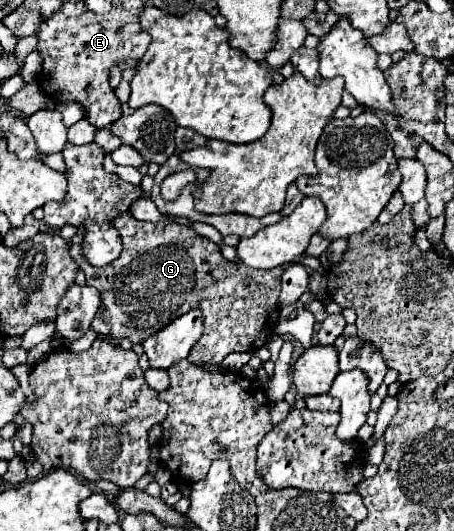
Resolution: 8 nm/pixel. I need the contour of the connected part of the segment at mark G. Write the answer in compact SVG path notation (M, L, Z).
M122 212L112 220L112 226L120 232L124 250L116 262L104 268L92 268L84 262L80 254L80 242L82 234L76 234L70 240L70 252L76 264L86 274L86 284L96 286L102 294L102 306L96 312L92 320L92 330L100 336L112 334L118 338L130 338L132 344L142 342L144 338L158 332L162 326L170 324L170 320L176 320L178 316L186 314L192 308L202 310L204 316L204 332L194 346L194 356L188 356L194 366L208 368L208 366L220 366L222 360L230 352L254 352L260 348L266 338L276 328L278 322L278 294L280 294L280 280L282 280L282 266L272 270L252 270L246 264L240 262L228 262L222 254L218 244L212 240L198 236L192 228L180 226L180 224L152 224L152 222L140 222L132 218L132 214Z

